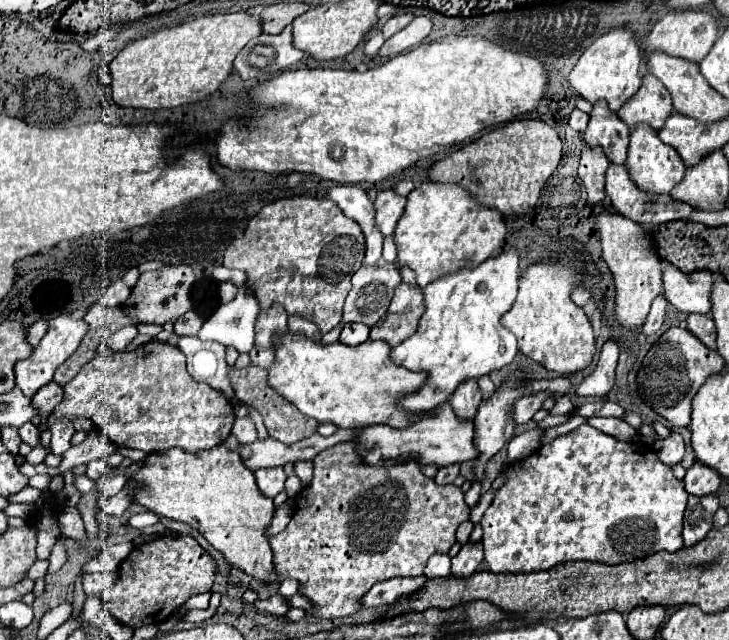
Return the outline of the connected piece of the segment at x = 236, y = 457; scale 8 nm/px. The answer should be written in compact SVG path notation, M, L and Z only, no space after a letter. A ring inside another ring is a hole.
M224 444L210 450L190 454L182 448L154 452L146 458L146 466L132 476L146 488L138 492L136 502L158 516L184 522L224 554L230 566L264 582L280 582L274 572L274 554L266 530L274 518L274 502L262 496L254 472L242 464L240 454L230 452Z

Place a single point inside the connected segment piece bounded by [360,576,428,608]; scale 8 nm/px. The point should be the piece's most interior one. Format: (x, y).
(387, 592)

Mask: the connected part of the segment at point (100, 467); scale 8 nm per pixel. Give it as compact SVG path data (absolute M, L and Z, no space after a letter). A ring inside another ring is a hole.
M98 458L98 460L92 460L90 464L88 464L88 470L86 470L86 476L88 478L92 478L94 482L98 480L98 478L102 478L104 474L110 474L110 464L104 460L104 458Z

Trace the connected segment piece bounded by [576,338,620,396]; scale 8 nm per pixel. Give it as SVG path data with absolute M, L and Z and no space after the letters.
M612 338L606 340L594 372L576 388L576 394L578 396L606 396L614 384L614 370L616 370L618 356L620 356L618 342Z

